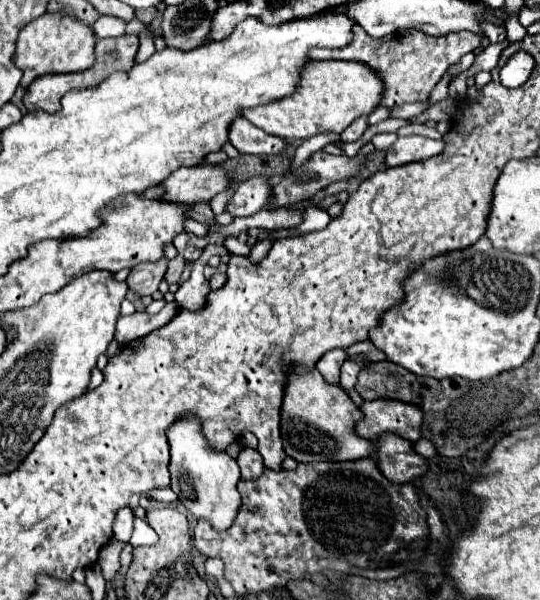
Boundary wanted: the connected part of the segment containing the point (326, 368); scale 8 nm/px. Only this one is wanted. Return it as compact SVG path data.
M332 349L316 363L316 369L322 373L322 377L330 385L338 385L340 383L340 367L346 361L346 357L348 355L346 355L344 349Z

